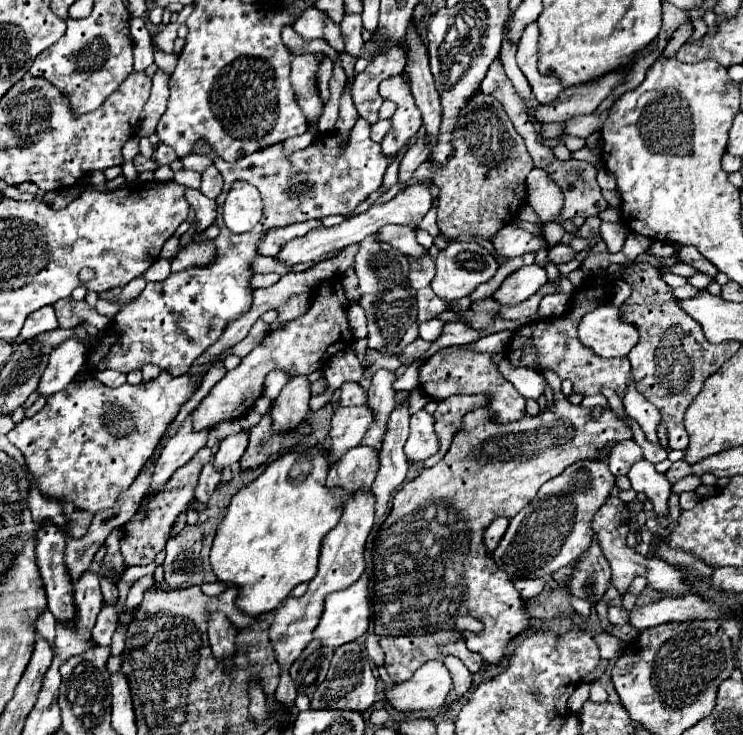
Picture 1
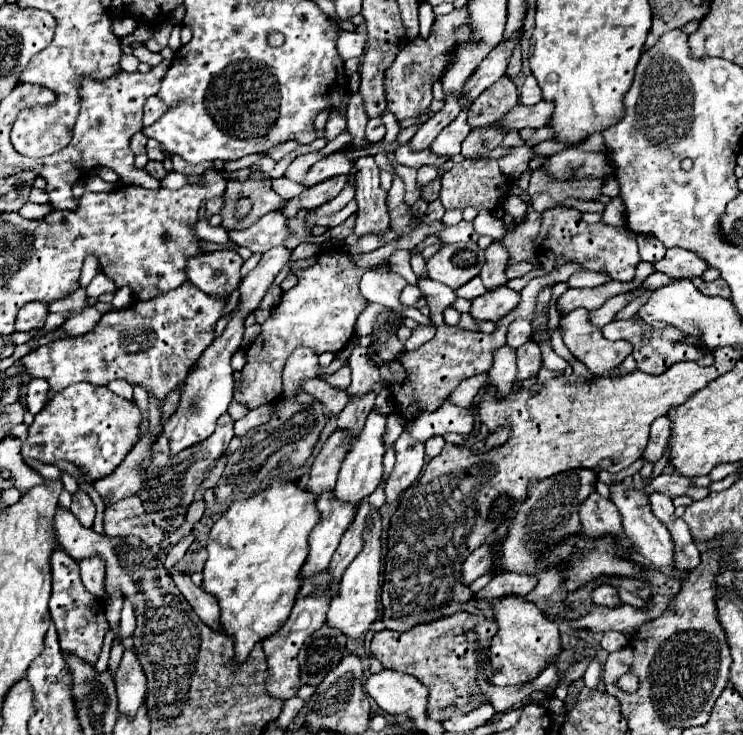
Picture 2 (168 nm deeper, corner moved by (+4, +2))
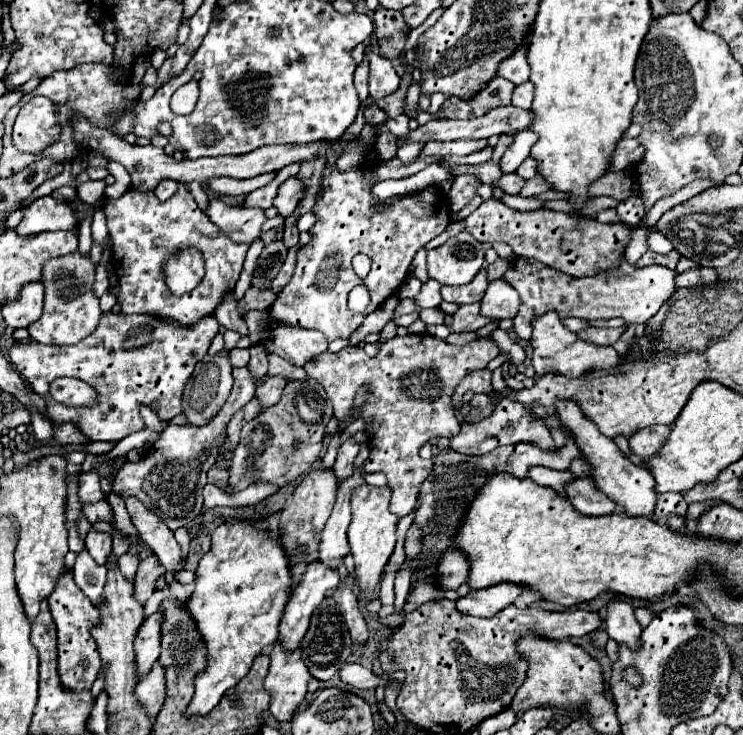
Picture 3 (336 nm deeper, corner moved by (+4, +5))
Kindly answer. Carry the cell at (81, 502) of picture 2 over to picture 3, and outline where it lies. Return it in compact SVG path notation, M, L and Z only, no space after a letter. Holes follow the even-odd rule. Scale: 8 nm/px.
M93 471L81 473L81 477L79 477L79 499L81 499L81 503L93 503L93 501L103 499L97 473L93 473Z

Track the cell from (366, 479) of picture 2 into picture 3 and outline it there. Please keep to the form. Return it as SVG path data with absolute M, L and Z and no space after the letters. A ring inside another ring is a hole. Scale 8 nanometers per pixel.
M355 471L353 477L345 479L339 485L337 491L337 501L333 507L333 513L323 529L323 539L321 539L321 561L323 565L337 569L343 565L343 559L349 555L349 543L347 543L347 527L351 523L351 491L355 487L365 485L365 479L361 477L359 471Z

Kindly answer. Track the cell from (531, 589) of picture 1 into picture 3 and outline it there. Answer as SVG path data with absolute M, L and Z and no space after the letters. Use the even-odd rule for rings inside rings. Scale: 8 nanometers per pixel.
M501 583L489 589L479 589L479 591L471 591L465 597L459 597L455 601L457 609L465 615L473 615L473 617L493 617L497 615L501 609L505 609L507 605L511 605L519 595L523 593L523 587L513 585L513 583Z

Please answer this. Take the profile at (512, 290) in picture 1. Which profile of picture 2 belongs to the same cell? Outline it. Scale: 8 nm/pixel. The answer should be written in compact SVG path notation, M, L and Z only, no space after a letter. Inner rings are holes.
M507 284L495 290L485 292L483 296L477 296L471 306L471 316L477 320L493 320L497 322L501 316L505 316L511 308L519 304L519 292L511 290Z

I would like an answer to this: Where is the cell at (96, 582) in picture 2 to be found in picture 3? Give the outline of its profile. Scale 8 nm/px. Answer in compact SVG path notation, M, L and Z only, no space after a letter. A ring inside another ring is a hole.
M91 527L85 537L85 547L97 563L105 563L109 551L111 551L111 537L109 537L109 533L99 533Z

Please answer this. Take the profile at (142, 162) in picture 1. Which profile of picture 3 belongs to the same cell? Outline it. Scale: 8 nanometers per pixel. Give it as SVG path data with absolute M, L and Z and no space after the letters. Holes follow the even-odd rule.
M167 179L167 181L159 183L159 187L155 189L155 195L159 201L167 201L167 197L173 197L173 191L177 191L177 183Z

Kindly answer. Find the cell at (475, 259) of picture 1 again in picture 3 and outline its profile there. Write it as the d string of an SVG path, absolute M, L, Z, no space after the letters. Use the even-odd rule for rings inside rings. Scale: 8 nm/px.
M463 231L427 253L429 277L441 285L465 285L483 267L483 255L483 245Z

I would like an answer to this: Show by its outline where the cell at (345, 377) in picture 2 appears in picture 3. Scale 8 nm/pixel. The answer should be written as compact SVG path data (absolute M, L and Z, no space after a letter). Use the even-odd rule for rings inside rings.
M405 335L405 337L393 337L393 341L387 341L385 345L381 345L377 355L373 355L373 357L369 357L361 347L349 345L337 353L325 351L325 353L313 357L311 361L307 361L303 365L303 369L307 371L309 377L317 379L325 387L327 397L333 403L333 411L335 411L335 417L339 423L343 423L351 415L353 405L355 405L355 393L361 387L365 389L365 403L359 409L357 417L363 417L367 423L365 433L369 437L371 453L369 453L369 459L363 469L365 469L365 473L385 473L387 475L387 483L393 489L389 509L395 515L405 517L415 507L421 483L433 471L433 463L421 459L419 449L435 437L453 437L459 433L459 421L453 413L453 407L449 405L449 401L455 393L455 387L467 373L487 367L487 363L491 359L495 359L497 355L499 355L497 343L491 339L477 339L473 343L459 347L459 345L449 345L443 339L437 339L433 335Z

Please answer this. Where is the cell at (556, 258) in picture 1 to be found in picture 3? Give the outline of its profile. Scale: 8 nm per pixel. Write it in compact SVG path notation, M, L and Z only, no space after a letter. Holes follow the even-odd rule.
M497 259L495 263L487 265L487 281L495 281L495 279L501 279L505 275L509 267L509 259Z

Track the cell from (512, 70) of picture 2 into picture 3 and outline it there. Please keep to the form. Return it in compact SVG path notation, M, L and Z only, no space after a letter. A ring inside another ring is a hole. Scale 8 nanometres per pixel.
M521 47L513 53L513 57L505 59L499 65L499 75L507 81L519 85L529 79L529 65L527 65L527 47Z

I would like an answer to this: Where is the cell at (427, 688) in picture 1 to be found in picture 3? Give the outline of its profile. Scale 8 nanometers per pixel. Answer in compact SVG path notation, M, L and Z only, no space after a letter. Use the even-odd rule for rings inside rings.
M355 663L345 665L345 667L339 671L339 677L341 677L343 683L353 685L353 687L357 687L357 689L377 689L379 685L383 685L383 687L389 685L383 677L375 675L371 669L365 669L365 667L355 665Z

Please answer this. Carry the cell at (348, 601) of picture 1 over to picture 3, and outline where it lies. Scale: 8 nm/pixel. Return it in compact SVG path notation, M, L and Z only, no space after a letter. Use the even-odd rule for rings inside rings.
M363 485L361 489L355 489L353 497L351 497L353 519L351 519L347 535L349 535L351 553L355 559L355 573L357 573L363 595L367 595L369 591L373 591L379 585L379 581L383 577L383 569L395 549L395 541L397 541L395 531L397 531L399 517L389 511L389 499L391 499L389 485L383 485L383 487Z

